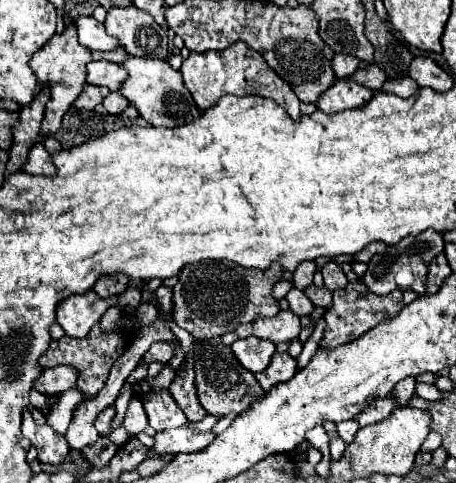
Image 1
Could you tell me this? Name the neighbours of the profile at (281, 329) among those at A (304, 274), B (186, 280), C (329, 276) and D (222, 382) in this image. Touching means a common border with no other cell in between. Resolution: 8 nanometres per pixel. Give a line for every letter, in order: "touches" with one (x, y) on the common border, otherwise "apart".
A: apart
B: touches (265, 317)
C: apart
D: apart

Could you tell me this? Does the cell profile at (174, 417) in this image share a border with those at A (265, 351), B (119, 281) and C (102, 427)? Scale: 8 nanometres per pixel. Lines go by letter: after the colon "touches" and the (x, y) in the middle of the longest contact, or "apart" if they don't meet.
A: apart
B: apart
C: apart

